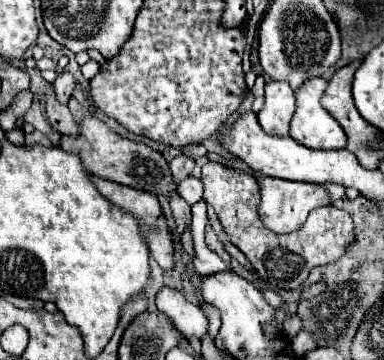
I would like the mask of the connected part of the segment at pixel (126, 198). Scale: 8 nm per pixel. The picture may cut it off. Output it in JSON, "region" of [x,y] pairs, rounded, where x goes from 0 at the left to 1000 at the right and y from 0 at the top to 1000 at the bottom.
{"region":[[[234,489],[234,506],[250,517],[250,528],[281,561],[292,561],[313,583],[323,583],[323,589],[333,589],[333,594],[344,594],[344,600],[354,600],[365,611],[365,639],[370,639],[370,656],[380,661],[391,706],[401,711],[401,722],[417,733],[422,750],[448,750],[448,739],[453,739],[453,722],[448,722],[448,700],[453,700],[453,689],[448,689],[448,656],[443,656],[443,644],[432,633],[432,611],[422,600],[411,550],[401,539],[385,539],[385,533],[370,533],[370,528],[354,528],[354,522],[333,522],[333,517],[318,517],[318,511],[297,511],[297,506],[271,500],[271,494]]]}

